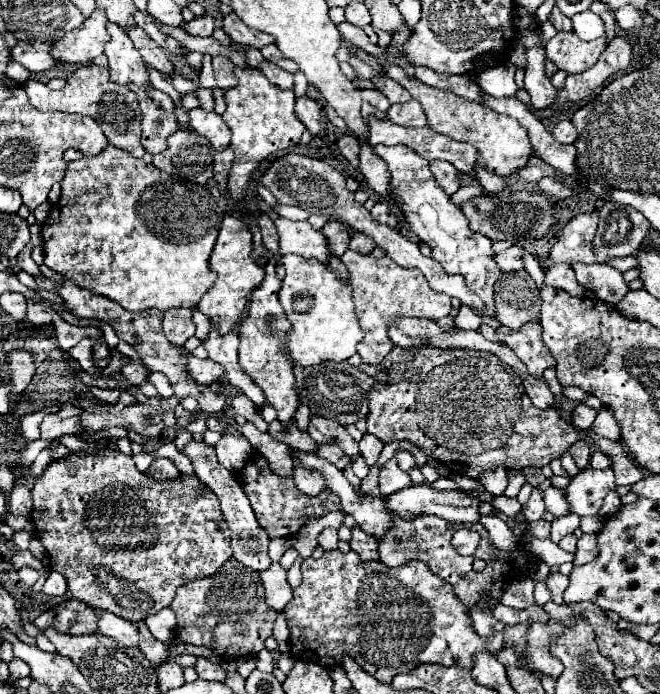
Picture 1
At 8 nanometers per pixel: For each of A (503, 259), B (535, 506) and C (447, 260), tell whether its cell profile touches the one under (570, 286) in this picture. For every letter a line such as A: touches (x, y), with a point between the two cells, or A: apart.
A: apart
B: apart
C: apart

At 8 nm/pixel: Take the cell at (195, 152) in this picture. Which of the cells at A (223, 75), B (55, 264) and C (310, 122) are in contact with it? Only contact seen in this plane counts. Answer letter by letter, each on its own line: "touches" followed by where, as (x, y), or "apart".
A: apart
B: touches (177, 174)
C: apart

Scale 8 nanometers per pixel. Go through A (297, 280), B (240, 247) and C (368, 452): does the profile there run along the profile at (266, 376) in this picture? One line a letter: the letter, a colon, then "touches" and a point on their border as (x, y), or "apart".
A: touches (288, 321)
B: touches (259, 283)
C: apart

